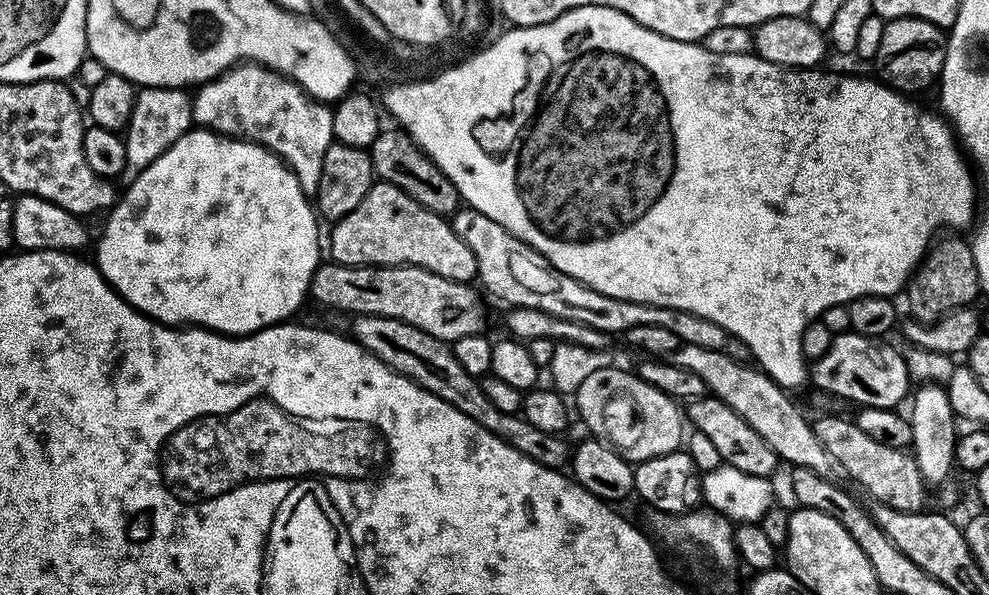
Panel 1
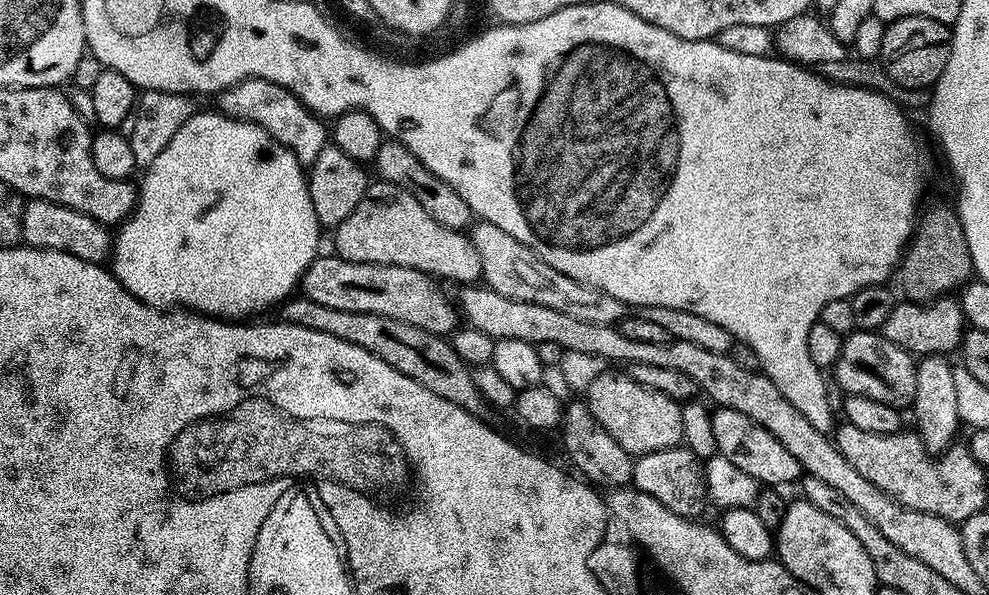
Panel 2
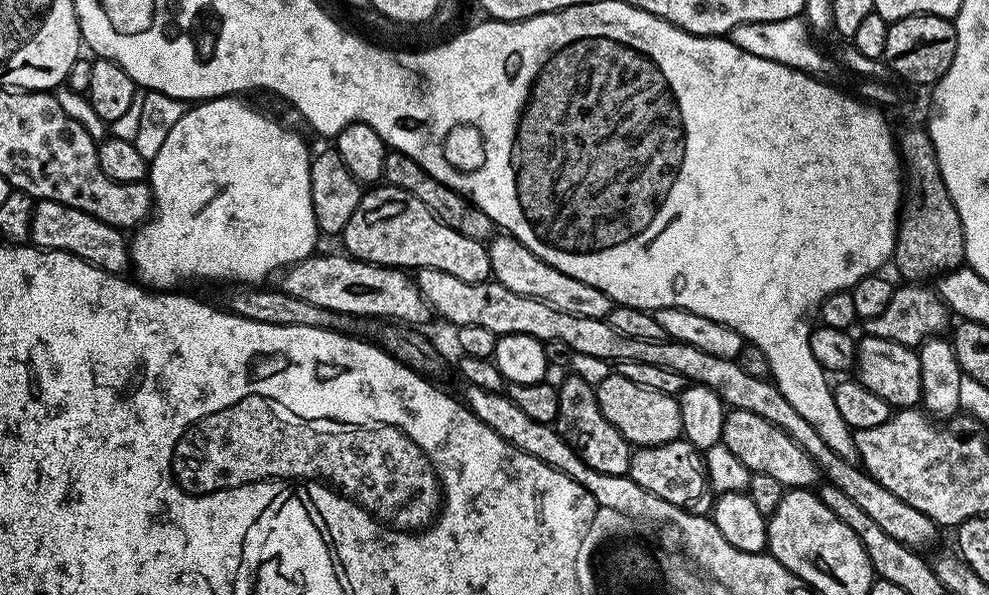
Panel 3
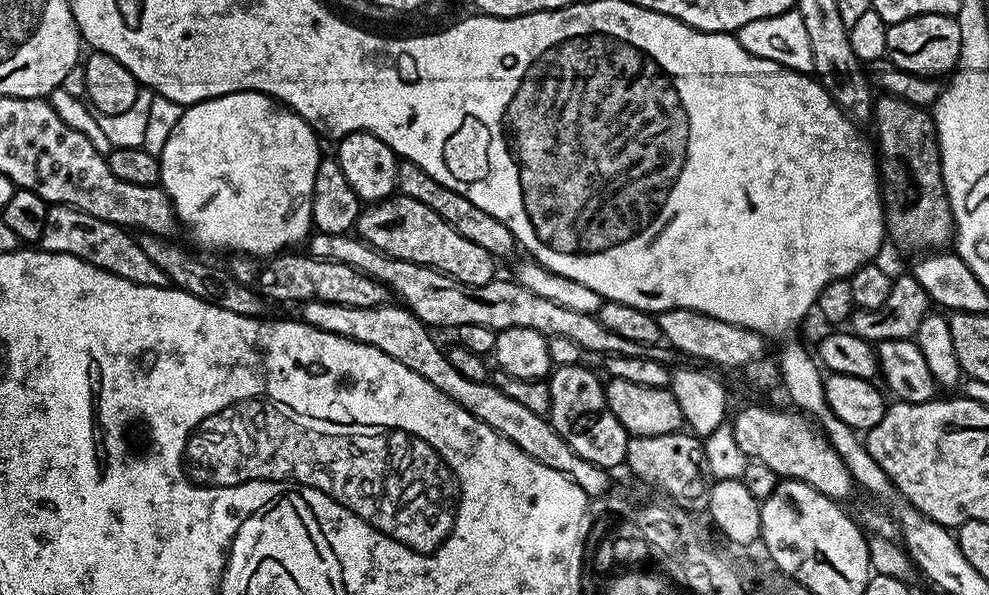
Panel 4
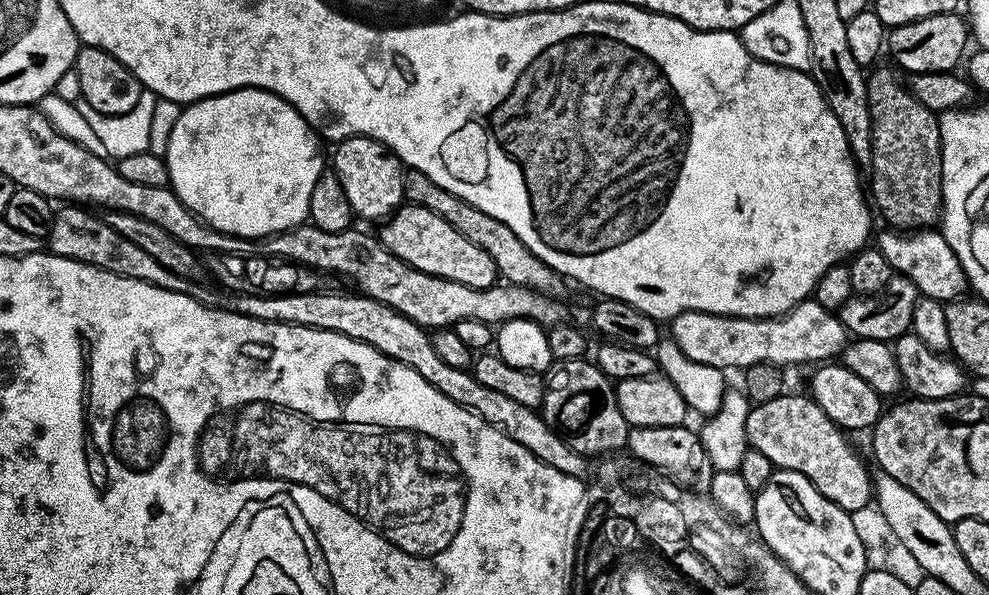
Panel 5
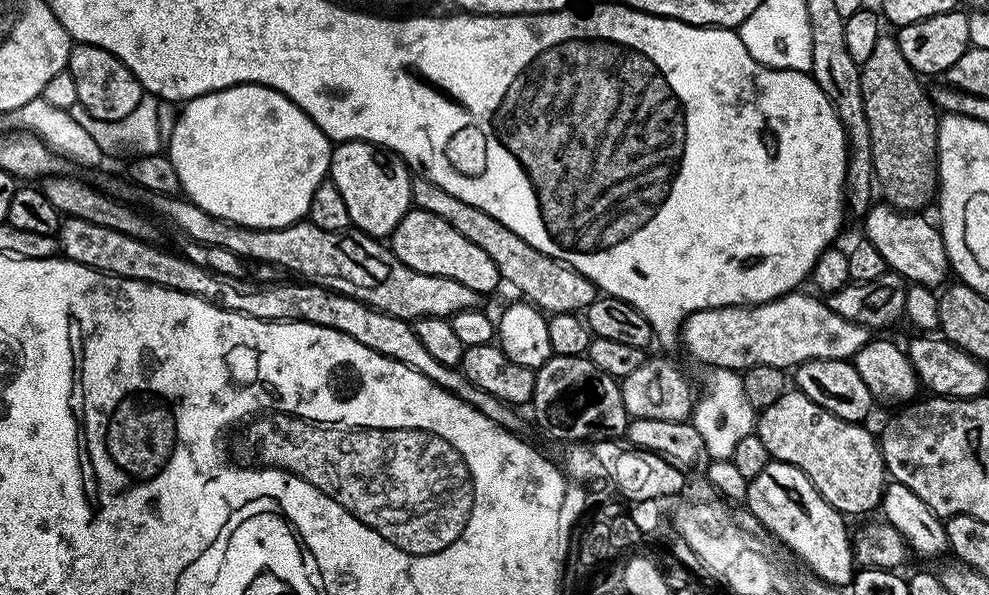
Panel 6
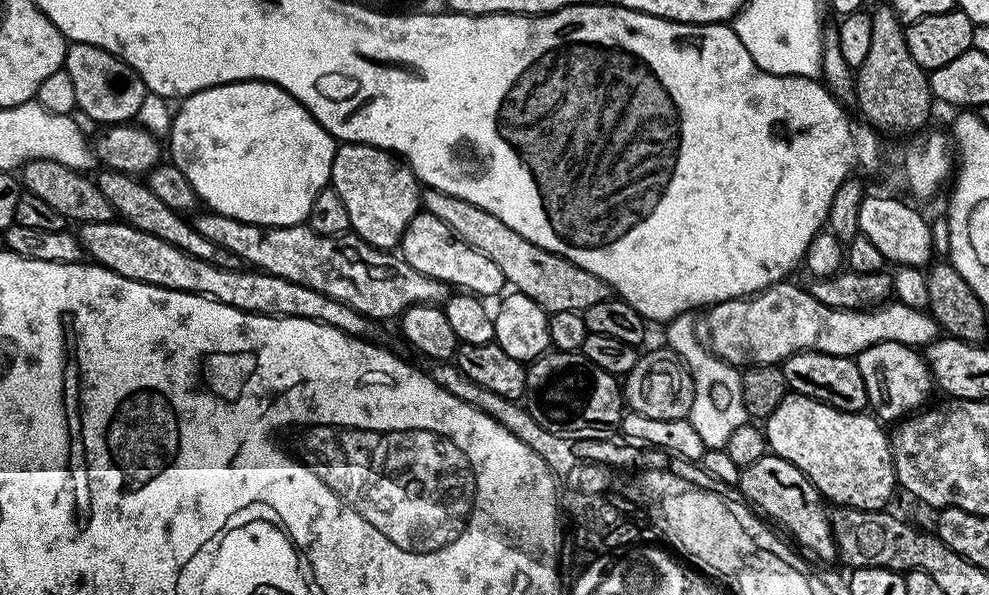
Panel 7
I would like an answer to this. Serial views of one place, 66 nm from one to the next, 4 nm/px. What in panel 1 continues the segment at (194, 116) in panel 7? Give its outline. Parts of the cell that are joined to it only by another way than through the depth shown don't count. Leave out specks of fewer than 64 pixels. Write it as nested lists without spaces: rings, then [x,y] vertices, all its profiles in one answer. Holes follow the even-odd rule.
[[[199,126],[180,136],[168,150],[142,170],[134,182],[119,193],[118,199],[107,213],[104,233],[96,244],[94,263],[104,275],[108,285],[127,304],[134,306],[158,324],[195,326],[219,332],[221,336],[252,336],[264,328],[291,321],[292,316],[307,301],[312,286],[312,275],[322,263],[320,257],[320,228],[316,225],[317,213],[313,201],[302,190],[298,178],[276,157],[269,148],[255,144],[253,140],[237,140],[234,136],[221,136]]]

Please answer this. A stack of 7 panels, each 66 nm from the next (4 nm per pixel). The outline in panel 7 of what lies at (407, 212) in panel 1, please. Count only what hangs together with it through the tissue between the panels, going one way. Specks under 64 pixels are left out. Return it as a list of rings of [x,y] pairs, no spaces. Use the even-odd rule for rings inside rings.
[[[421,210],[416,213],[416,217],[402,234],[398,252],[406,263],[418,270],[418,274],[441,280],[453,289],[471,292],[473,296],[481,298],[499,297],[505,291],[506,281],[502,270],[498,270],[498,265],[486,258],[486,254],[474,250],[474,246],[466,246],[466,242],[462,242],[462,238],[458,238],[454,230],[446,226],[446,222],[434,218],[434,214],[429,212]]]

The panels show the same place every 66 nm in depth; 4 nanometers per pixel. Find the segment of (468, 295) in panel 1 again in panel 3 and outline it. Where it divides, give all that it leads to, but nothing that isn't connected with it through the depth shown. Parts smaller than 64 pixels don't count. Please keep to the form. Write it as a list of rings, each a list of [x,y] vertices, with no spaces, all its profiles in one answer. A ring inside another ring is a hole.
[[[313,254],[279,273],[279,291],[294,294],[302,302],[314,302],[322,310],[338,312],[343,316],[381,316],[384,322],[399,322],[404,326],[424,326],[434,313],[428,300],[421,294],[415,279],[407,271],[386,268],[383,264],[371,264],[356,260],[353,256],[320,256]]]

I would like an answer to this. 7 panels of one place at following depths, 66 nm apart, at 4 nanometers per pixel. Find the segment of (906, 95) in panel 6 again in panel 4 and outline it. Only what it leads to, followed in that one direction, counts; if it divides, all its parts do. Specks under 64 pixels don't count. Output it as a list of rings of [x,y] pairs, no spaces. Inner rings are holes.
[[[884,94],[875,101],[872,120],[876,124],[874,144],[878,149],[887,239],[894,247],[915,254],[947,249],[953,243],[956,223],[944,185],[940,143],[931,115],[902,98]]]

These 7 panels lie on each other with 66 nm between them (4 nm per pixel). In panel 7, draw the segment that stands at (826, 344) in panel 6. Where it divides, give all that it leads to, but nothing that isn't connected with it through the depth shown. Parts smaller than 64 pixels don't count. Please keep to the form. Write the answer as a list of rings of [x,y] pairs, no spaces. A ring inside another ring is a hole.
[[[781,282],[773,284],[771,288],[755,296],[746,296],[738,300],[723,300],[720,304],[711,305],[703,313],[702,336],[708,349],[719,360],[724,360],[737,370],[746,369],[753,364],[783,365],[794,354],[799,352],[821,352],[835,356],[859,356],[862,350],[874,346],[878,342],[898,342],[917,350],[923,350],[938,338],[938,325],[936,319],[927,311],[911,308],[899,302],[888,302],[871,310],[851,312],[838,310],[830,306],[822,306],[818,298],[808,293],[807,287]]]

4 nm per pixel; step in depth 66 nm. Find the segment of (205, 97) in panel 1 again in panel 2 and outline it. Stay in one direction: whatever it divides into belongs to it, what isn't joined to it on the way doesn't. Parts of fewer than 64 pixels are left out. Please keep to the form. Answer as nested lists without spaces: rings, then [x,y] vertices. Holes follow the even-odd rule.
[[[244,80],[232,88],[219,93],[219,111],[236,120],[248,120],[251,124],[262,126],[269,134],[286,146],[298,158],[298,162],[310,166],[318,154],[322,154],[325,144],[329,143],[330,132],[325,121],[299,100],[290,90],[265,80]]]

